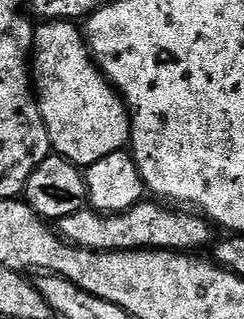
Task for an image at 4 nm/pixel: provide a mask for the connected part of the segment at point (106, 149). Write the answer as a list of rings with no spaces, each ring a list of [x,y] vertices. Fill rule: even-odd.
[[[39,23],[34,30],[32,64],[36,69],[38,109],[50,135],[50,147],[57,155],[76,165],[89,166],[129,145],[130,114],[126,102],[94,63],[77,23]]]

